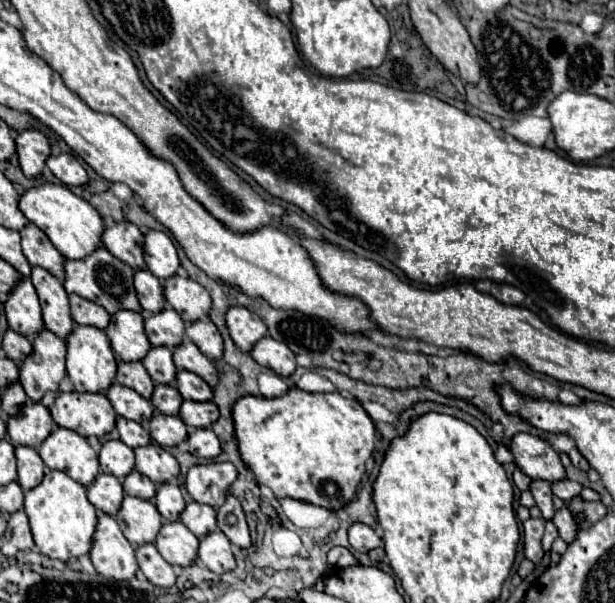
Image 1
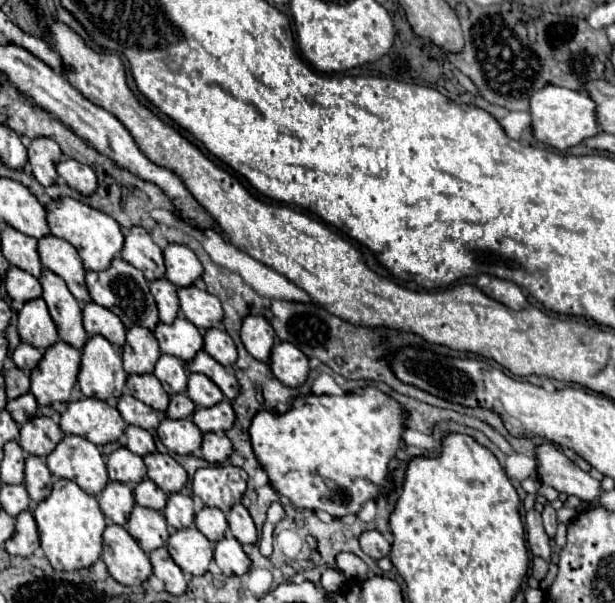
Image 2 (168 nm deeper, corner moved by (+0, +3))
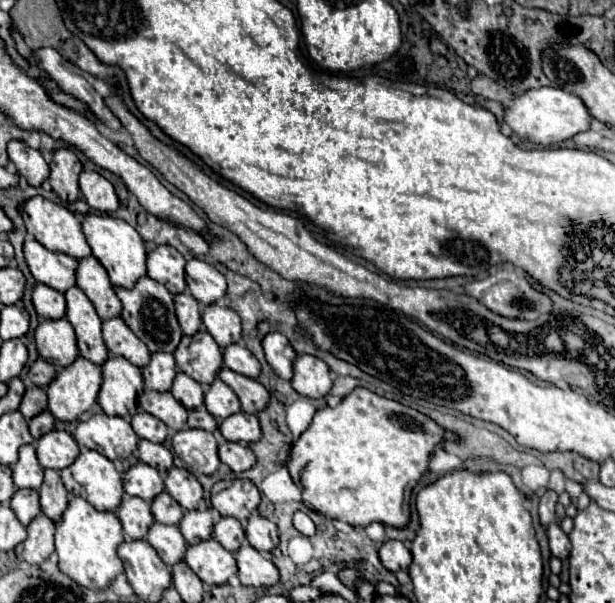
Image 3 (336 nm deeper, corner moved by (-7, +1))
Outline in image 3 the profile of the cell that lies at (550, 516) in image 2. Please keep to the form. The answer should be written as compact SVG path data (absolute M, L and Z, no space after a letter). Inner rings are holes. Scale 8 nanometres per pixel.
M556 523L548 525L548 539L550 539L550 551L554 557L566 559L570 555L570 539Z

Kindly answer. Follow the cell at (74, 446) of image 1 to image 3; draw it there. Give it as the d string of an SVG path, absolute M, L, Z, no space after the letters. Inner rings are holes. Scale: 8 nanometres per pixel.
M82 449L80 457L60 471L66 489L72 495L86 499L98 511L118 511L118 501L124 497L122 475L110 459L92 449Z

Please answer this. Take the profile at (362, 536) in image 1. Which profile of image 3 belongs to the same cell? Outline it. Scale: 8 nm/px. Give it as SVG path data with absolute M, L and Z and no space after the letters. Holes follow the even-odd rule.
M386 541L380 547L380 559L384 567L392 573L408 571L408 567L412 565L412 553L402 541Z

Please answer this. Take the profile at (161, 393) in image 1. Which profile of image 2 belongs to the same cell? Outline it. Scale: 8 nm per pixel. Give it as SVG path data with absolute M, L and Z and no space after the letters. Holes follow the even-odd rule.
M177 393L177 395L169 397L167 417L171 417L171 419L187 419L193 411L195 411L195 403L185 393Z

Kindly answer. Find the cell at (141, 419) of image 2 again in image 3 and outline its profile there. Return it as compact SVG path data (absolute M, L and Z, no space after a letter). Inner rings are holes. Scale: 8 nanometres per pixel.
M140 411L132 417L132 427L136 431L136 435L140 439L148 439L154 443L164 443L164 439L170 435L170 431L166 429L166 425L162 425L162 421L158 421L154 415Z

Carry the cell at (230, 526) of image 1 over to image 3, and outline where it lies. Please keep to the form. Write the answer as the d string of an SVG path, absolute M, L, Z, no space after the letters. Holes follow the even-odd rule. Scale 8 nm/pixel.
M252 513L246 525L246 537L250 541L252 547L256 547L258 551L274 551L278 547L278 529L272 521L268 521L266 517Z

